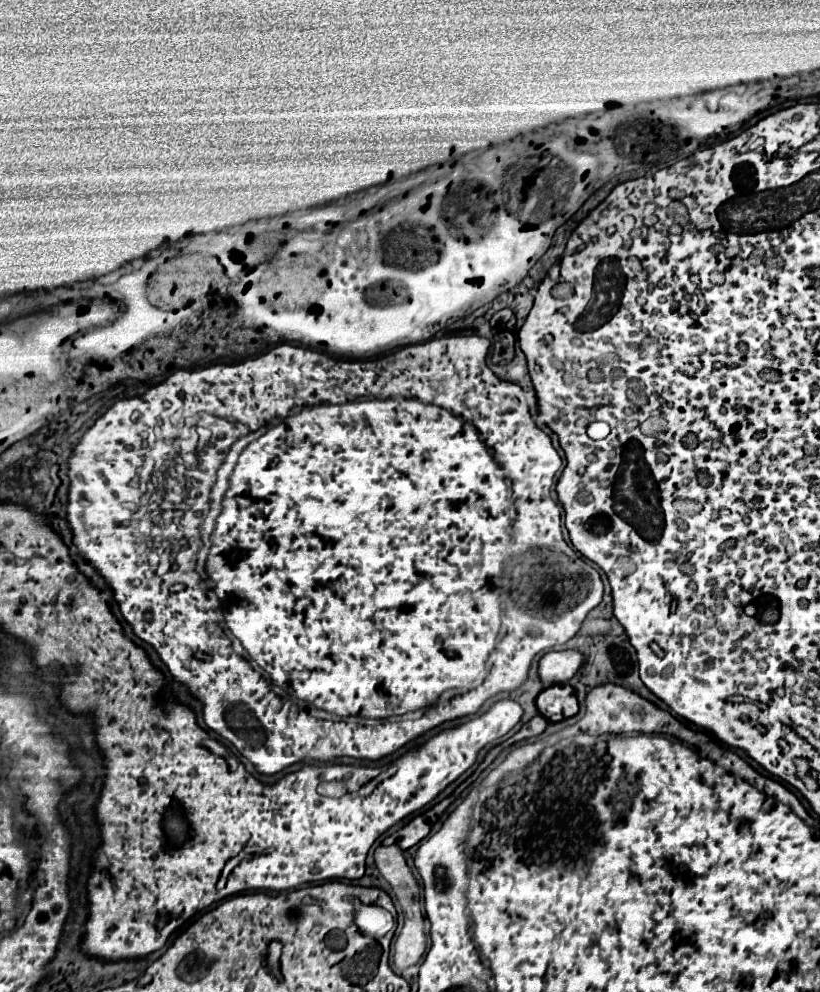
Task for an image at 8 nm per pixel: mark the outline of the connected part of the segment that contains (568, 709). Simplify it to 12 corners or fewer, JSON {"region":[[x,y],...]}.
{"region":[[569,684],[541,690],[535,704],[549,722],[579,710]]}

